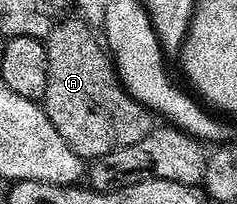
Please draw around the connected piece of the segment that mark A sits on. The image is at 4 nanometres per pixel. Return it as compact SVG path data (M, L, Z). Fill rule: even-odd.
M80 18L61 20L46 37L48 73L46 94L42 101L43 110L50 118L54 130L62 134L70 150L88 162L110 154L122 146L134 146L134 142L142 142L142 138L149 136L154 127L153 113L125 90L111 55L106 51L105 45L99 39L96 41L96 38L97 33L89 29Z

